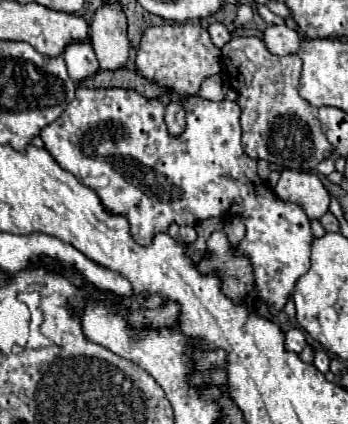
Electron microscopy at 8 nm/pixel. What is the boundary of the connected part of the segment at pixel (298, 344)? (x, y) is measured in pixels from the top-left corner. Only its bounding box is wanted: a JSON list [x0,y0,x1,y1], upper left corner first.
[285,329,307,353]

